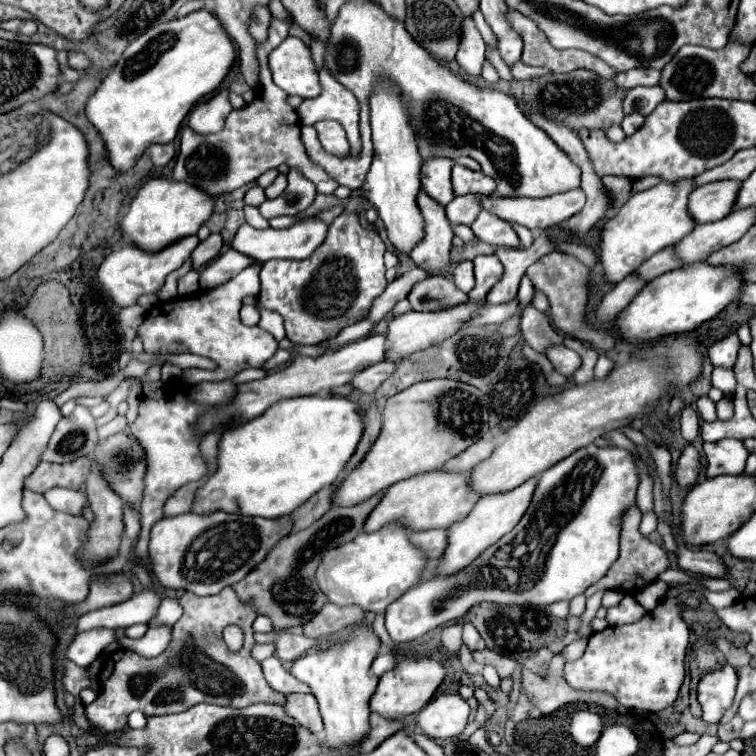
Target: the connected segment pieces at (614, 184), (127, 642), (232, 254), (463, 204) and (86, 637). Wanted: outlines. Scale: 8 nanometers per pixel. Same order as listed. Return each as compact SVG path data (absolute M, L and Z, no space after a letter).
M608 175L608 177L604 177L602 179L604 181L604 185L610 189L610 193L612 195L618 195L618 197L614 197L614 203L616 203L616 207L612 209L612 213L616 213L618 211L618 207L622 207L624 205L624 201L630 197L630 189L632 189L632 181L630 179L626 179L626 177L614 177L614 175Z
M150 627L144 637L128 639L122 637L118 645L128 651L136 651L140 657L156 657L160 655L170 643L170 627Z
M226 249L222 255L218 255L214 261L210 261L204 269L198 271L200 273L200 287L214 289L214 287L230 281L242 269L246 269L248 263L254 263L254 261L234 249Z
M462 195L462 197L454 197L446 205L446 215L448 215L450 223L470 225L476 219L476 215L482 211L480 197L482 195Z
M100 627L100 629L84 631L78 633L72 645L66 649L66 657L80 667L88 667L98 657L98 653L104 651L114 641L116 641L116 629Z

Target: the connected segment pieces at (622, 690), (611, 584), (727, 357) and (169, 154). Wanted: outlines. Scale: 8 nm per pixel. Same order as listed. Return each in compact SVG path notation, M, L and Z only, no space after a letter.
M664 599L654 611L646 613L640 621L632 625L606 627L600 633L592 633L584 655L572 663L564 665L566 681L576 689L604 689L612 693L628 709L644 709L658 713L678 699L684 681L684 657L690 645L690 629L682 619L682 603L678 599Z
M632 507L624 513L624 519L622 519L622 535L620 535L620 557L616 559L616 563L610 567L610 571L598 581L594 583L592 587L586 589L586 597L592 597L596 591L600 589L618 589L622 593L638 593L642 591L642 587L646 587L648 583L656 581L658 575L662 571L666 571L670 567L670 561L668 561L668 555L666 551L652 543L650 539L644 539L638 531L638 525L640 525L640 519L642 519L642 511L638 507Z
M736 333L726 335L724 339L718 339L710 349L708 349L708 357L712 361L714 367L732 367L736 357L738 357L738 349L742 347L740 339Z
M172 143L170 145L152 145L148 149L148 153L150 153L150 159L156 167L164 167L174 157L174 145Z

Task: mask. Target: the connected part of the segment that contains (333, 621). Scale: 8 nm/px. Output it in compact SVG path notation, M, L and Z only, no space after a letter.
M326 603L308 623L302 625L306 637L326 637L348 625L359 624L365 612L360 607L336 607Z

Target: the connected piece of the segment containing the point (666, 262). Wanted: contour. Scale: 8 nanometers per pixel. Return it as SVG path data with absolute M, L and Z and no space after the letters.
M666 247L662 249L660 253L652 255L652 259L644 261L644 265L640 269L636 269L634 273L644 279L644 281L652 281L654 277L666 273L666 271L672 271L672 269L678 269L680 267L680 261L674 257L674 251L672 247Z

